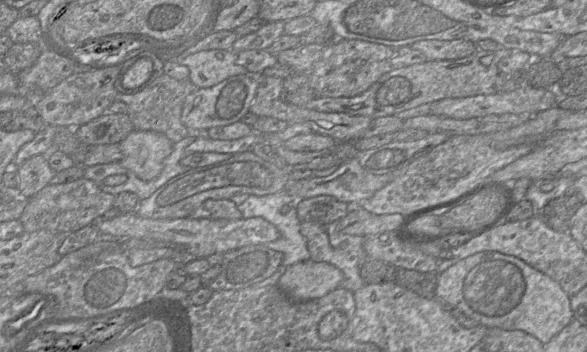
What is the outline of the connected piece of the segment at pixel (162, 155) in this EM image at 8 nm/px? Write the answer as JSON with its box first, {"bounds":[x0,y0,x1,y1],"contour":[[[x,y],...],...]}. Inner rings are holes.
{"bounds":[120,130,173,181],"contour":[[[133,130],[120,143],[120,164],[132,171],[139,179],[150,181],[162,171],[165,159],[173,150],[173,142],[163,133],[149,130]]]}

